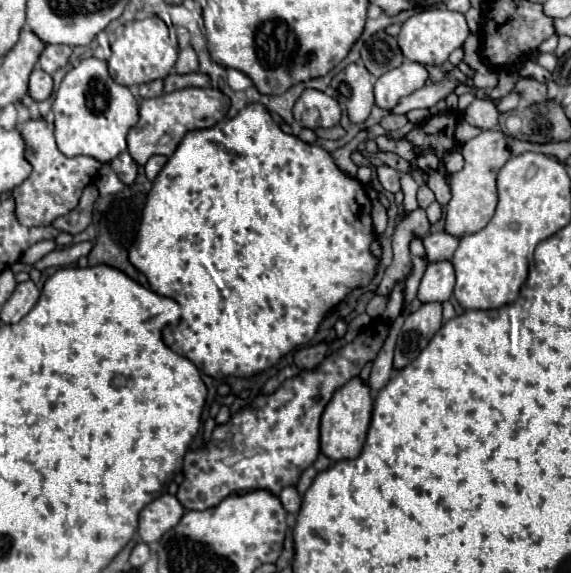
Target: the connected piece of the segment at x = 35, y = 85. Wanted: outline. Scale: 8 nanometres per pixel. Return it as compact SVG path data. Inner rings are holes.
M36 68L30 76L30 88L28 94L34 100L46 100L52 94L52 76L48 72L44 72L42 68Z

